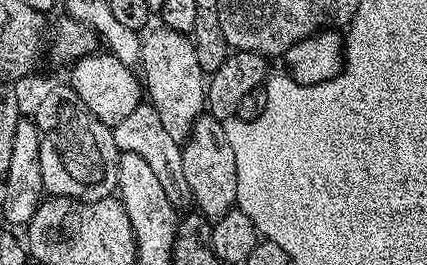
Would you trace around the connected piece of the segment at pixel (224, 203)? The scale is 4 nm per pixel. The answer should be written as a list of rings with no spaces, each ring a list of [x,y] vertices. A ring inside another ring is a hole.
[[[202,113],[193,122],[193,132],[189,134],[182,146],[181,160],[183,161],[183,177],[193,194],[192,206],[206,220],[219,220],[234,209],[237,202],[235,153],[231,153],[231,141],[227,141],[222,120],[216,119],[211,114]]]

